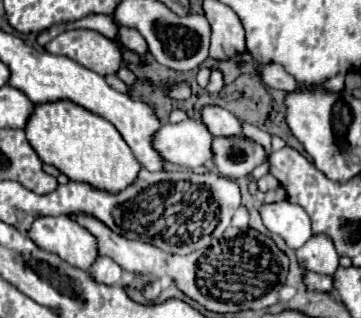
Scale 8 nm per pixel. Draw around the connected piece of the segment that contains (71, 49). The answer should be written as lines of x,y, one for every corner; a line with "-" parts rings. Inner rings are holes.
64,30
46,46
50,54
62,54
94,70
100,76
118,74
122,64
122,52
116,42
108,40
96,30

